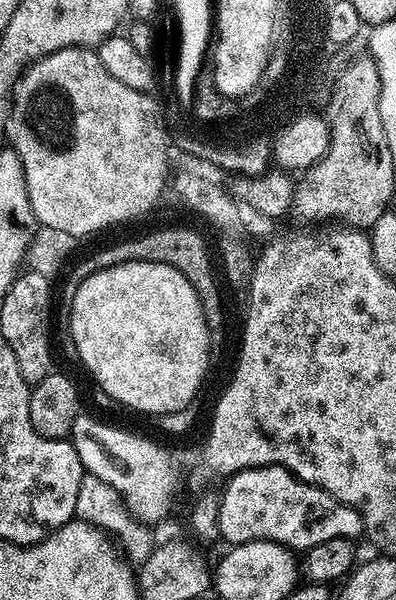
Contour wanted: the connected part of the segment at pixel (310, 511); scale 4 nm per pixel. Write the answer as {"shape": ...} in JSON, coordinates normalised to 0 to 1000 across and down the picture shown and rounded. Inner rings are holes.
{"shape":[[[664,775],[657,782],[611,782],[573,797],[556,830],[556,892],[578,910],[609,908],[624,902],[699,902],[740,918],[773,918],[803,912],[823,898],[856,895],[907,897],[919,888],[919,867],[899,850],[866,842],[801,808],[755,802],[732,783],[712,775]]]}

